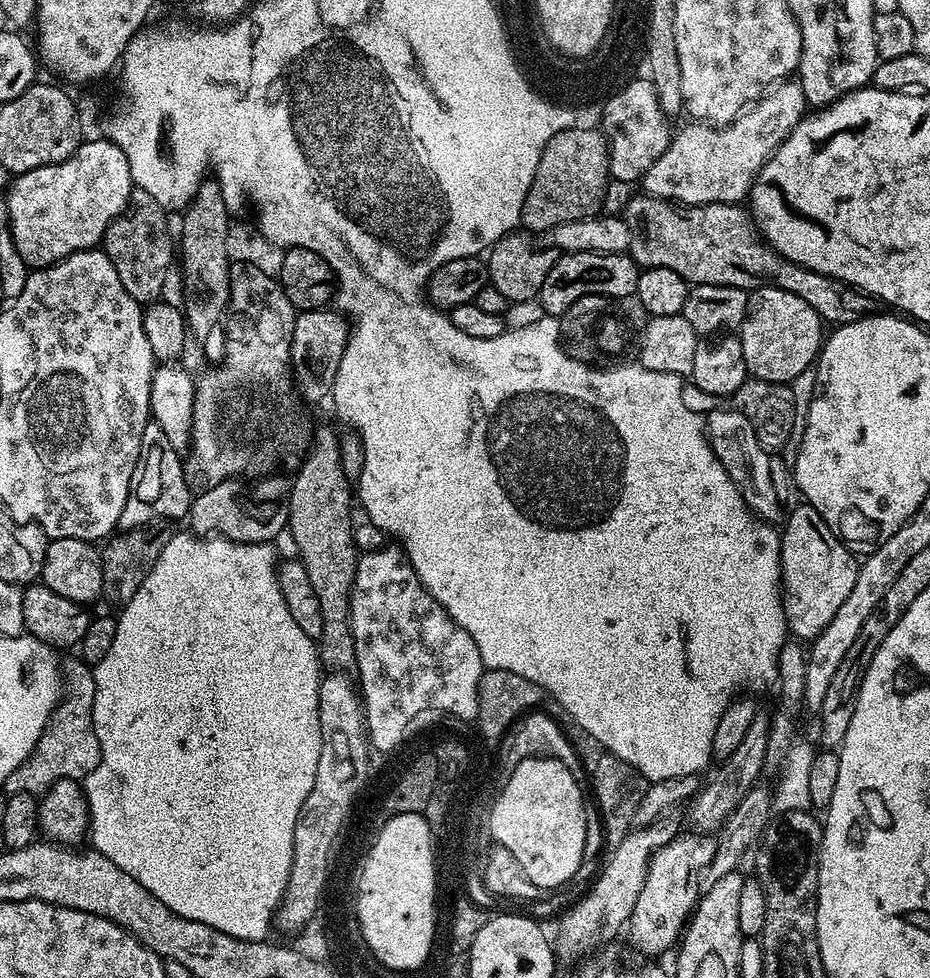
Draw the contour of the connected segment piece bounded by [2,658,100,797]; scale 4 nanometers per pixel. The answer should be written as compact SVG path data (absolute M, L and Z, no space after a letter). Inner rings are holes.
M79 658L63 661L62 676L68 683L62 692L62 699L56 705L47 728L40 735L40 740L32 756L2 785L5 793L29 792L39 797L59 780L83 781L95 770L100 761L100 740L96 737L96 723L92 721L92 707L96 701L96 678L93 669Z

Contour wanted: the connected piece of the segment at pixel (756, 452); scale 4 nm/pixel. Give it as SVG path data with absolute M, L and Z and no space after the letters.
M718 406L714 411L707 413L706 431L718 462L736 483L736 488L743 495L748 508L765 522L779 521L782 511L780 512L780 500L776 497L776 484L772 481L772 464L760 445L761 437L756 425L749 422L737 408Z

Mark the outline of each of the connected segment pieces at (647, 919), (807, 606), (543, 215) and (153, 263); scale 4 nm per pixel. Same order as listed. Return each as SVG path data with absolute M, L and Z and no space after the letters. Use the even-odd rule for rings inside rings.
M691 834L692 836L677 835L676 839L668 844L663 844L661 848L653 854L648 862L648 873L646 882L638 894L638 902L634 902L632 916L626 925L626 936L628 940L641 952L644 958L660 958L667 948L675 949L682 933L693 912L696 911L697 903L702 895L702 877L708 871L708 863L714 858L716 853L716 840L708 834Z
M800 502L792 513L785 515L780 533L780 579L782 588L786 595L784 601L784 617L788 623L788 631L797 641L811 642L830 626L830 618L838 614L842 602L846 602L846 597L850 595L850 590L854 590L854 582L858 578L860 564L853 552L841 542L822 522L822 514L814 510L810 505Z
M566 132L556 136L548 145L543 163L540 164L539 176L535 180L536 183L530 184L520 215L520 224L528 227L529 233L539 234L562 222L574 222L597 215L601 211L604 191L610 185L607 140L592 132Z
M136 190L128 202L128 207L116 220L110 222L102 241L102 250L114 262L126 294L141 306L159 301L168 280L168 267L174 260L174 236L168 233L168 220L165 209L150 198L150 194ZM165 216L165 217L164 217Z

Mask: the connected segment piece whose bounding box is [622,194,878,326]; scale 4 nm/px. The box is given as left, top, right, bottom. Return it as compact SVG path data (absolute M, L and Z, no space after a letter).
M639 195L625 206L622 219L628 231L627 255L631 256L633 262L641 269L674 270L674 274L687 280L689 285L734 286L745 290L771 287L790 290L790 294L798 294L798 298L802 298L802 302L806 302L810 310L818 313L821 321L828 326L858 322L877 311L878 301L875 296L867 296L854 286L844 284L826 274L812 272L809 268L798 266L776 253L757 232L747 207L740 204L677 204L657 196Z

